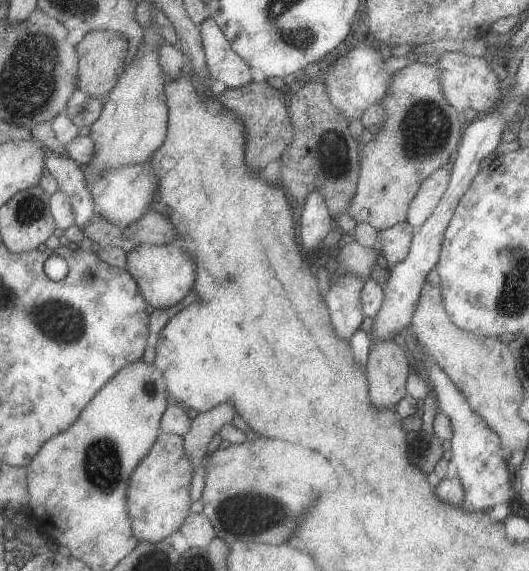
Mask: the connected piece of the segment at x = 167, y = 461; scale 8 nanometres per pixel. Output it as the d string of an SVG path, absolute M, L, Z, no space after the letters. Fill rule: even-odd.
M161 431L152 450L138 464L128 484L126 504L132 531L138 542L156 544L169 540L172 533L184 526L191 513L190 491L194 471L190 458L186 456L184 437Z

